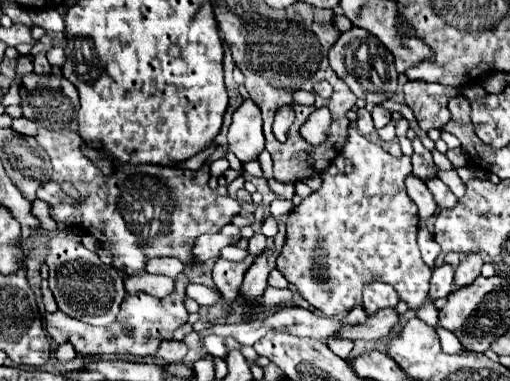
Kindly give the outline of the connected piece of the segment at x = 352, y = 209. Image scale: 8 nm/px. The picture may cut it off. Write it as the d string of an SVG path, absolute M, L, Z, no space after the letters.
M358 129L348 131L348 141L342 149L342 155L352 161L352 173L340 173L334 177L324 175L322 187L310 197L302 199L302 203L288 215L286 245L280 255L278 269L288 279L288 283L292 283L296 291L326 317L348 313L354 305L360 305L364 285L374 279L390 283L396 289L398 297L408 305L408 309L418 309L426 301L432 271L420 257L416 243L416 203L408 197L404 185L404 179L412 171L410 157L392 157L380 145L366 141L366 137L358 133Z

